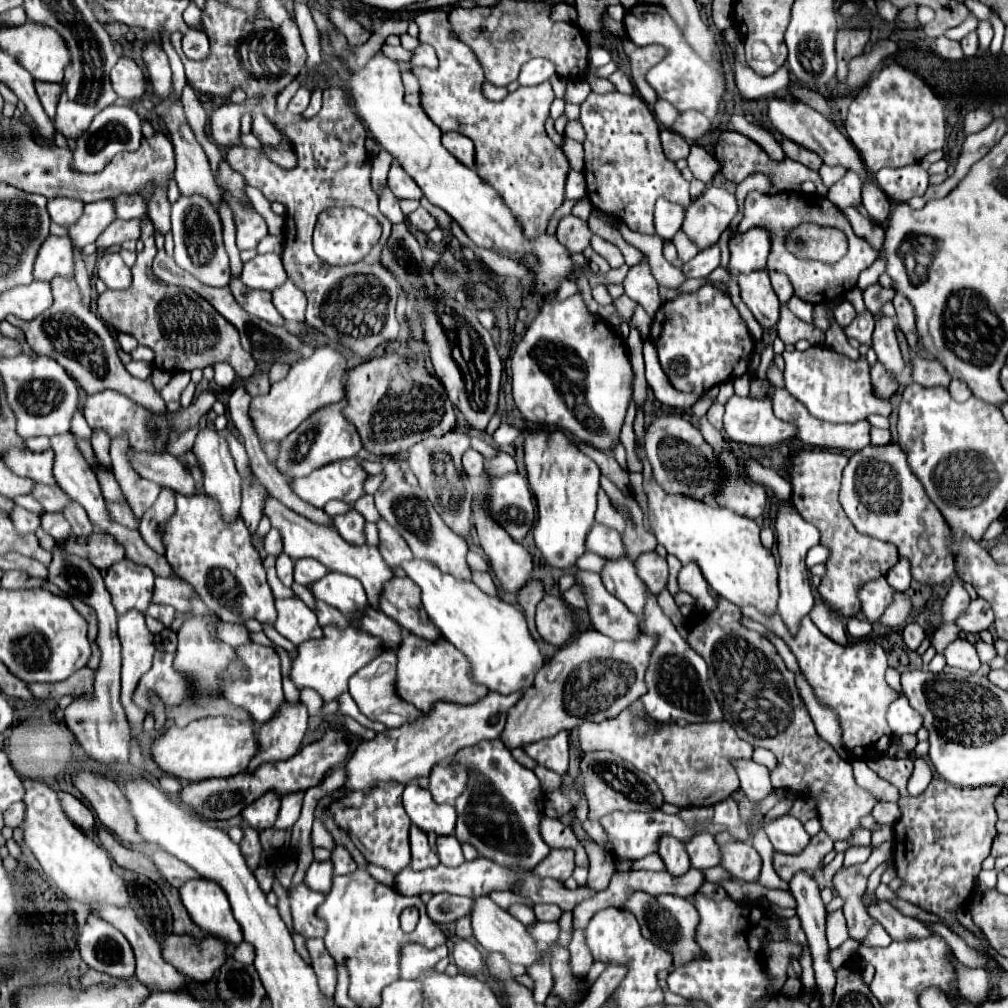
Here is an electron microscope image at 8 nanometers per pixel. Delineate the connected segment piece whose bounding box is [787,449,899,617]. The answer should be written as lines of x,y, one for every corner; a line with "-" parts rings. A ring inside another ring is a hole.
815,449
815,451
799,451
787,461
787,473
791,477
793,495
791,501
799,509
799,513
815,525
821,533
821,545
825,545
831,555
825,561
825,575
817,587
821,599
841,617
855,617
861,611
859,601
859,589
883,575
889,573
889,569
899,561
897,549
893,545
887,545
879,539
861,535
843,513
837,495
841,487
841,473
847,465
849,457
841,453
831,453
827,449

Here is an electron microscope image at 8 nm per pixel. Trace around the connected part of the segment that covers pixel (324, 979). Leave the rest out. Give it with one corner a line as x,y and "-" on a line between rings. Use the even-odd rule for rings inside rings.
305,939
305,947
311,949
313,971
315,971
317,979
319,979
319,987
333,1001
335,983
337,983
337,971
335,971
335,961
333,961
331,953
327,951
323,939

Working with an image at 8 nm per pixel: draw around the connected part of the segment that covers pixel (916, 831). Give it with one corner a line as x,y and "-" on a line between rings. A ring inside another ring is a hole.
877,757
875,761
867,761
871,769
875,769
877,775
881,775
885,781
895,785
899,789
899,809
901,817
895,823
895,869
897,877
903,881
901,887
897,889
897,897
921,907
923,911
937,915
943,925
947,925
955,935
959,935
971,949
983,953
989,963
985,971
989,973
989,991
985,1001
1001,1001
999,991
997,991
997,971
1001,969
999,963
983,951
981,947
981,937
975,933
967,931
963,925
957,921
957,911
965,909
969,905
975,879
981,871
981,863
991,851
993,837
997,835
995,823
997,823
997,813
995,813
995,797
1001,793
1001,787
997,785
985,785
985,787
955,787
949,785
941,779
933,779
925,793
911,797
907,793
907,781
913,771
913,759
911,757
899,757
899,759
889,759
889,757

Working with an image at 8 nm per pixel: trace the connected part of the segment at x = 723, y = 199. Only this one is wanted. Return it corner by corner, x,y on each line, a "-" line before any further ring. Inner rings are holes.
709,187
685,211
681,231
699,247
715,245
737,213
737,199
721,187

